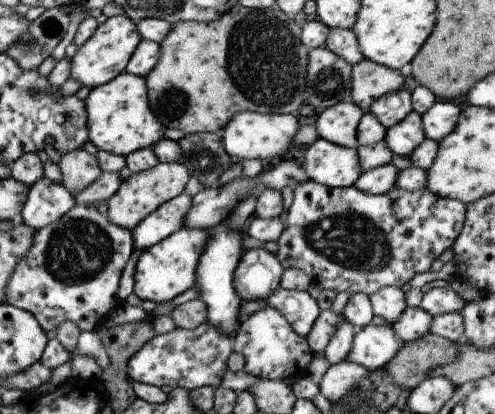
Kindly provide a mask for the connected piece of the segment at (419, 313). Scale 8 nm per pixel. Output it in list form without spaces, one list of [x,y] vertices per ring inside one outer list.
[[[405,307],[402,315],[390,326],[403,343],[421,339],[429,333],[432,316],[419,307]]]

